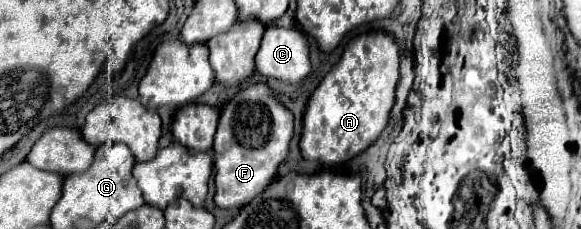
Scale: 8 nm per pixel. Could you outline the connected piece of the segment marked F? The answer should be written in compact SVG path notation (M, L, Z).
M251 84L237 92L223 108L219 116L219 128L213 142L215 154L215 204L219 208L241 208L261 194L277 174L277 166L289 154L289 142L293 138L293 114L283 106L277 92L269 84Z

